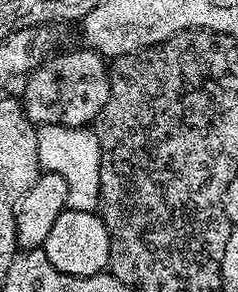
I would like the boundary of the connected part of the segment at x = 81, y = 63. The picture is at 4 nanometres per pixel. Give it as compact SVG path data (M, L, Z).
M81 50L66 51L63 55L51 54L49 59L30 72L34 79L34 115L31 123L84 127L93 124L100 109L104 109L110 88L107 60L96 51Z

